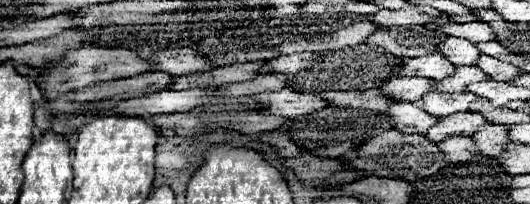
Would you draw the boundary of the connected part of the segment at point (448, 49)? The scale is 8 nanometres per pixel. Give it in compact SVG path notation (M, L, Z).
M450 36L440 46L440 52L448 60L452 60L456 66L462 66L462 64L474 66L474 64L478 64L478 58L480 58L480 50L476 48L476 44L472 44L470 40L464 40L464 38L454 38L454 36Z

